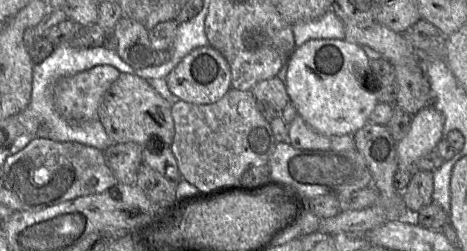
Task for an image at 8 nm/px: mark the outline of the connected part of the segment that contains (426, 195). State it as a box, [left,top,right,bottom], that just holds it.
[401,171,433,214]

